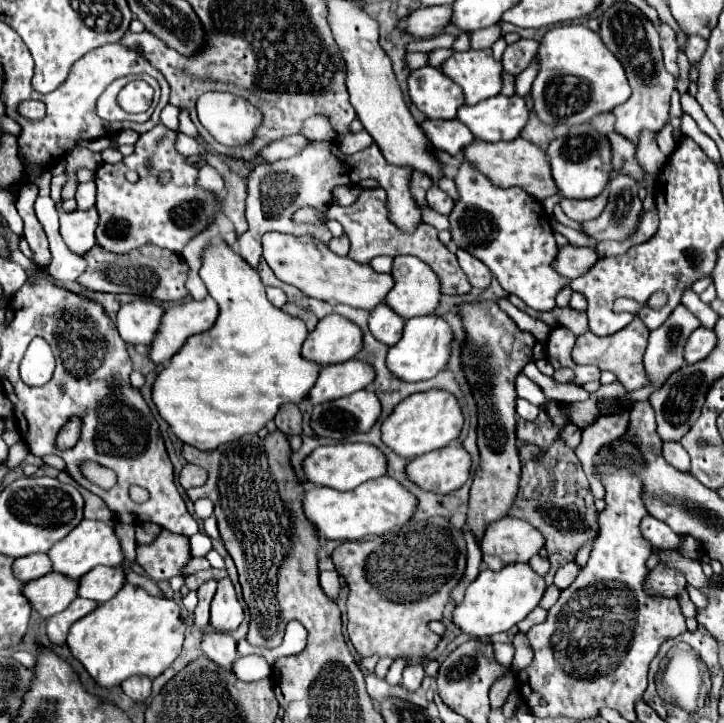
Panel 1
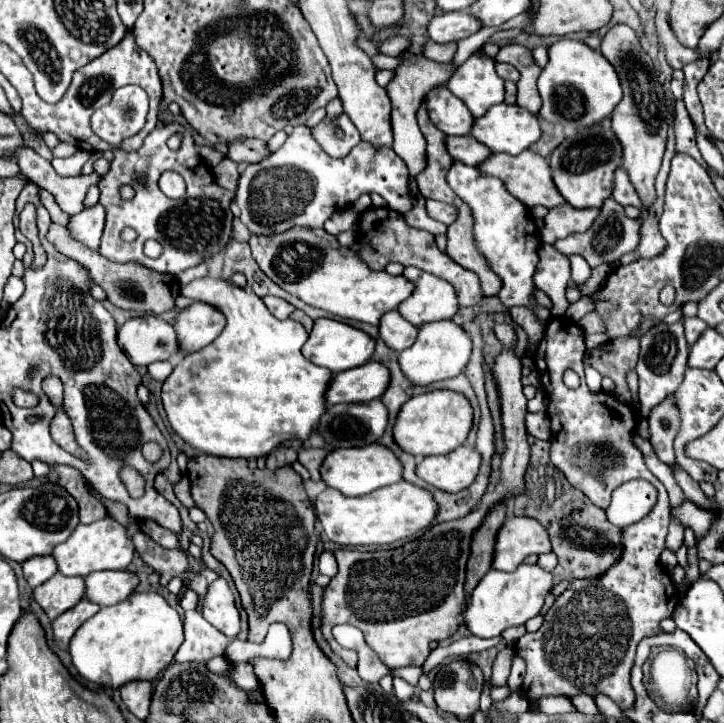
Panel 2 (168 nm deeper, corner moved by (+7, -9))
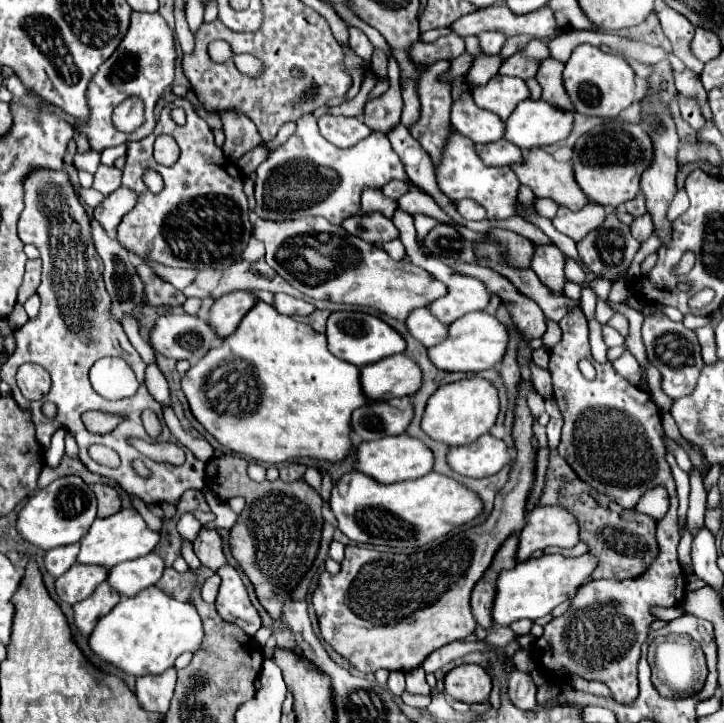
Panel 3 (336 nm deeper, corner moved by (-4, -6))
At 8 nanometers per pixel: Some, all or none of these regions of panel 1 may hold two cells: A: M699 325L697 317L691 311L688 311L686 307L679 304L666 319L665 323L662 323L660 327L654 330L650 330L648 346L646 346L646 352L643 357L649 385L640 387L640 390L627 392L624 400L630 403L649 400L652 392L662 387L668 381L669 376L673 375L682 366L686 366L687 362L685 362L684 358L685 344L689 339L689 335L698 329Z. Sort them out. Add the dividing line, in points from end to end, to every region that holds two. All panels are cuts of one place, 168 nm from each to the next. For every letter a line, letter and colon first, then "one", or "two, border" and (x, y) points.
A: one

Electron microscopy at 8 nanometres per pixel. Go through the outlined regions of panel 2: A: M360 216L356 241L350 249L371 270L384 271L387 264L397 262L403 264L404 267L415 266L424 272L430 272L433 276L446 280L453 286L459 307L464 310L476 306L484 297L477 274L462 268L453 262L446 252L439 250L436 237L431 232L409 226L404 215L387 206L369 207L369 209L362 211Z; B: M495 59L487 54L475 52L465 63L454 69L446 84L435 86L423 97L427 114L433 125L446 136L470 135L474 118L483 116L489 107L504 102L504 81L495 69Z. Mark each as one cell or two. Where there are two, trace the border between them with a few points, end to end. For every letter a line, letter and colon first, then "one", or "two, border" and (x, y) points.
A: one
B: two, border (446, 84), (445, 86), (464, 104), (474, 117)

